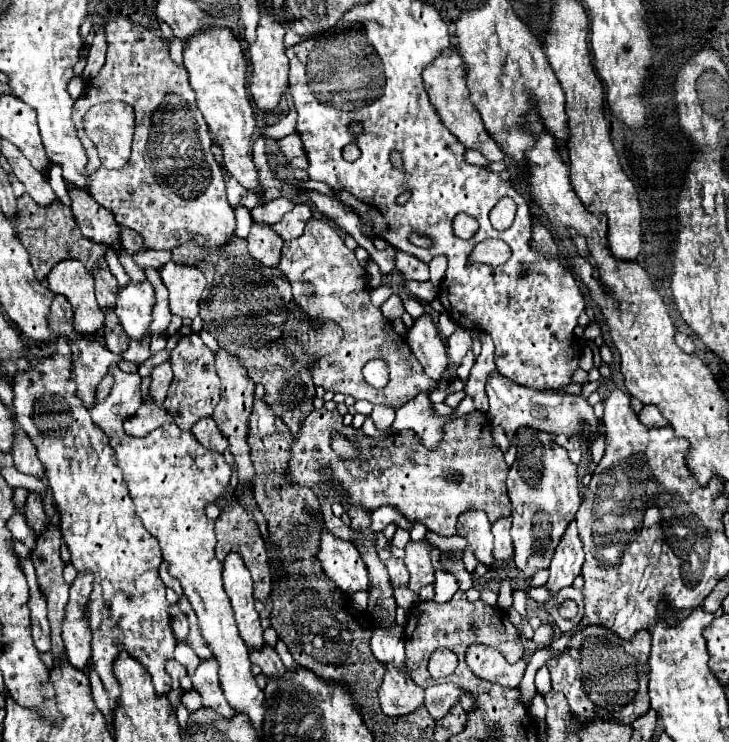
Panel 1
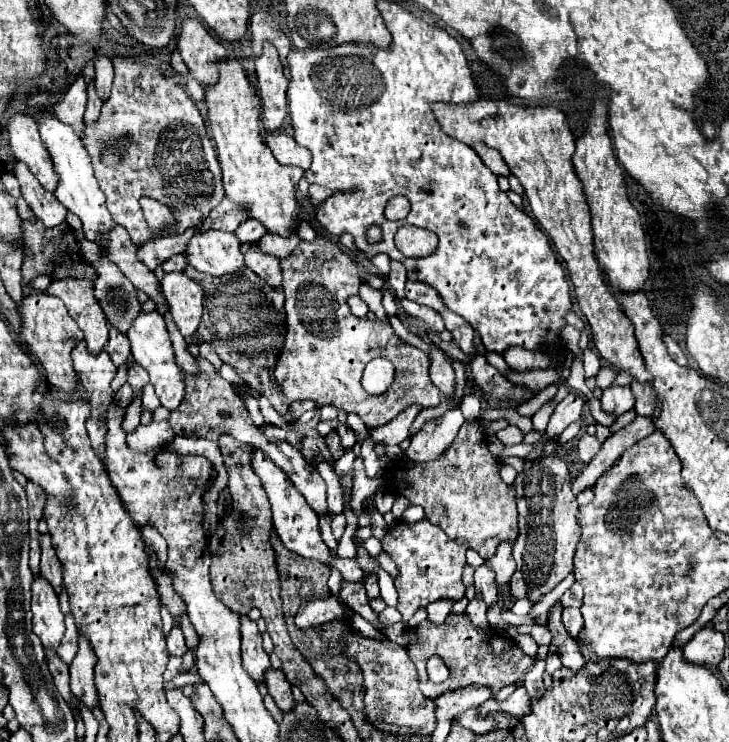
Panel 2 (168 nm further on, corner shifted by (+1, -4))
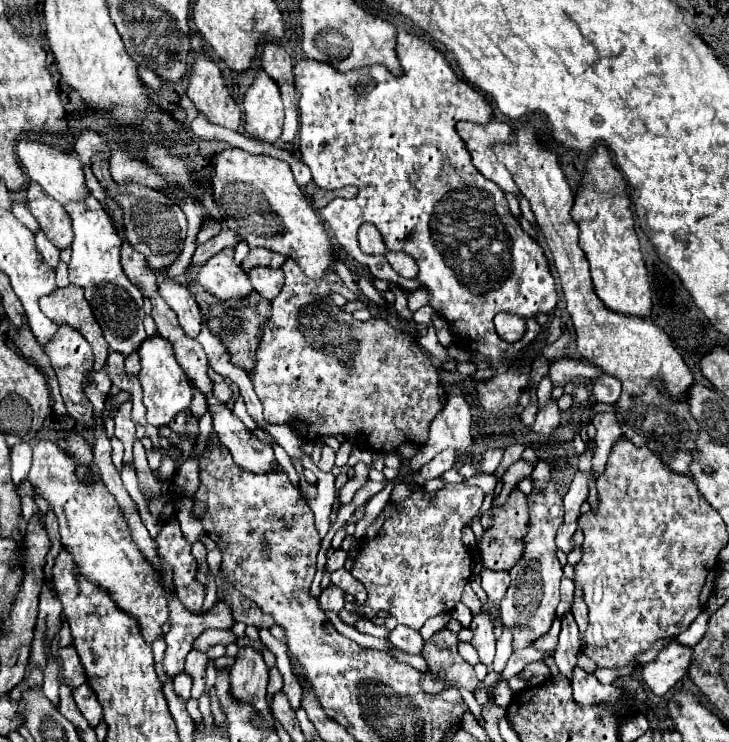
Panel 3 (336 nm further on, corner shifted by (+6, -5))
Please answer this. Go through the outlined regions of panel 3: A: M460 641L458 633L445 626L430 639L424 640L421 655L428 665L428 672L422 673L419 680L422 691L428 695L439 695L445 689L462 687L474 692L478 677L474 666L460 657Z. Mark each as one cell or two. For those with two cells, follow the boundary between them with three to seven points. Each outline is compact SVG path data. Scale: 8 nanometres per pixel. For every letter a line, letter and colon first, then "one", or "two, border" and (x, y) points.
A: one

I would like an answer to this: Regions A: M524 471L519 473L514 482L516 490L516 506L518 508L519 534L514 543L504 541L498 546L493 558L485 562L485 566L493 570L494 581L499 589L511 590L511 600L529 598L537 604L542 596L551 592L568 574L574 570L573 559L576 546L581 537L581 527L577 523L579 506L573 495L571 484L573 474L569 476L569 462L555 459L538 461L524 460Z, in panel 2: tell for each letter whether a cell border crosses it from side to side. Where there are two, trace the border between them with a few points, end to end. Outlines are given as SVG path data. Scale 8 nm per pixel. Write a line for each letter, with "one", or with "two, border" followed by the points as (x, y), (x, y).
A: two, border (513, 543), (511, 555), (515, 568), (506, 586)

